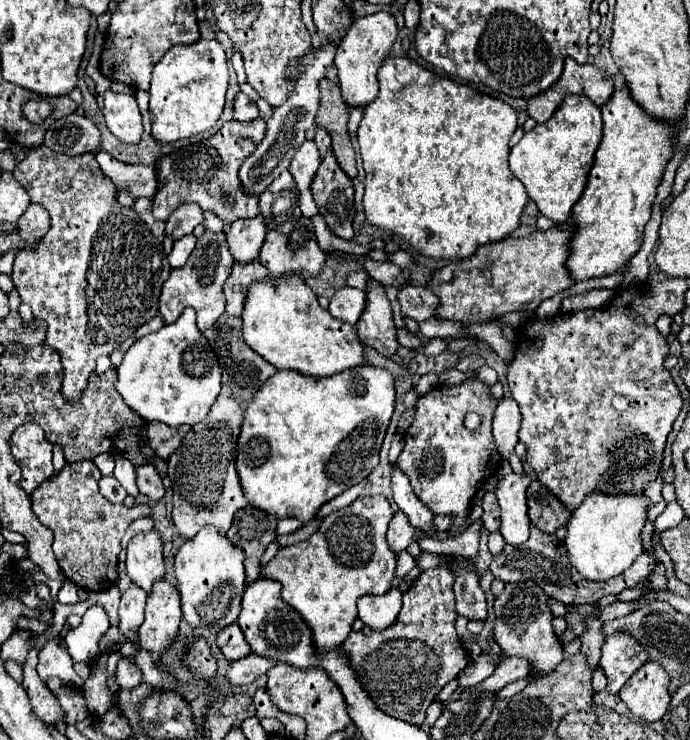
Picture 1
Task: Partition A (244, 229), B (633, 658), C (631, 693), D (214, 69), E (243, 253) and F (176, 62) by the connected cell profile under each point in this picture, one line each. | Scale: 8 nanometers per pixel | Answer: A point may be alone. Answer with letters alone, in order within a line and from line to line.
A E
B
C
D F

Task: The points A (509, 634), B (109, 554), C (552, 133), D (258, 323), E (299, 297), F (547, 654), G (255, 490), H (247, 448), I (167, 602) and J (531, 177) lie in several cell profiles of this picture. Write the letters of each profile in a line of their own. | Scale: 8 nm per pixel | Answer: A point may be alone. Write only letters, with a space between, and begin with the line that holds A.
A F
B
C J
D E
G H
I

